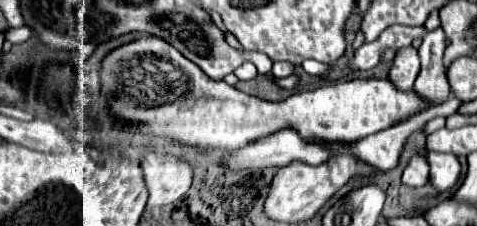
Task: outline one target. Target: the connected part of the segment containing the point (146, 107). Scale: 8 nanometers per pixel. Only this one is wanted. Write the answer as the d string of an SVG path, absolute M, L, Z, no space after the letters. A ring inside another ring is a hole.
M141 35L131 43L111 49L101 59L99 79L107 79L107 83L101 81L101 91L107 99L107 113L115 129L155 135L189 147L219 147L227 151L245 147L249 141L283 127L297 129L305 139L319 137L351 143L387 129L423 107L415 91L397 91L387 79L343 81L331 87L295 93L285 101L263 101L229 87L225 81L211 81L173 45L151 35Z

